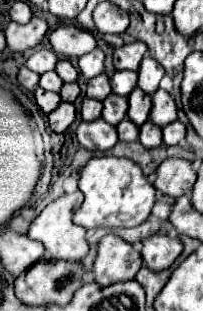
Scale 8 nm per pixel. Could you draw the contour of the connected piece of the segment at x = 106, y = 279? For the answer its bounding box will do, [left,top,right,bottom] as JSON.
[93,235,141,287]

